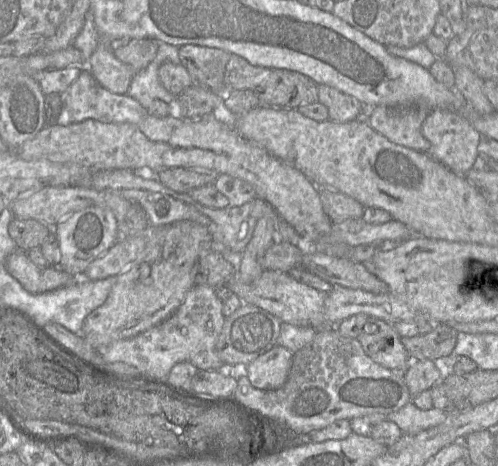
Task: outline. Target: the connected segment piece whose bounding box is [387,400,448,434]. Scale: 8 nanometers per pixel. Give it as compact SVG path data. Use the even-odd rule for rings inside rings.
M412 400L398 411L387 415L387 419L397 424L403 434L417 434L442 424L447 418L448 414L444 411L435 407L421 410Z

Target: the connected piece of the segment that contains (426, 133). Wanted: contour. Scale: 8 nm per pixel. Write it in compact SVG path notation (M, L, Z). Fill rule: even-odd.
M445 108L433 109L422 125L422 134L430 143L428 154L453 172L466 176L480 163L479 146L482 136L459 113Z

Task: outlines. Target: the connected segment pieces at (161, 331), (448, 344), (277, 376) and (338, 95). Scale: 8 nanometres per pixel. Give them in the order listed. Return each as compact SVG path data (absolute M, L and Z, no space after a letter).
M195 284L180 307L160 324L132 338L118 340L96 347L105 362L122 362L137 368L141 374L168 379L172 367L189 361L199 370L224 370L227 368L216 352L216 342L222 331L225 316L215 288Z
M435 324L429 333L402 337L402 343L412 360L444 360L453 353L458 333L448 324Z
M275 345L246 366L251 384L263 390L276 390L288 379L293 352Z
M319 84L318 102L328 108L329 119L334 122L345 123L362 117L363 104L333 87Z

